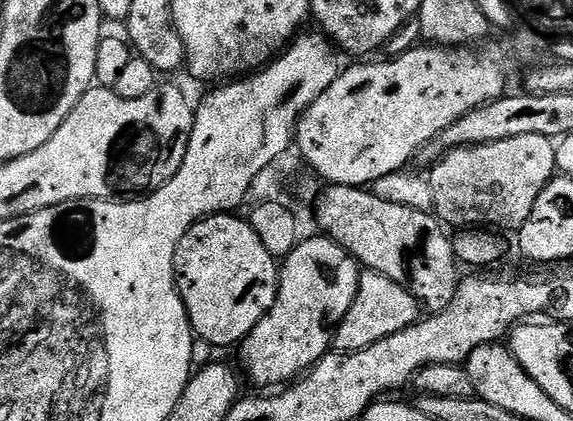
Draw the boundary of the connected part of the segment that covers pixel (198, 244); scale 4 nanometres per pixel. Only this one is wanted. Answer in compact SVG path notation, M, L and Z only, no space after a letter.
M217 213L198 221L177 243L175 252L175 286L185 303L185 311L191 320L191 330L196 338L212 347L218 345L238 346L265 319L267 312L279 294L279 271L277 258L265 251L261 239L253 231L250 220L243 221L239 215Z

